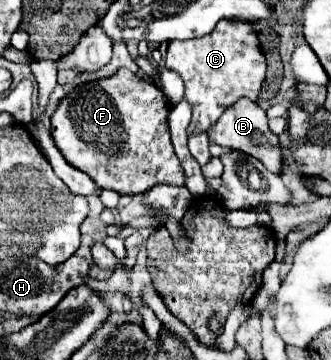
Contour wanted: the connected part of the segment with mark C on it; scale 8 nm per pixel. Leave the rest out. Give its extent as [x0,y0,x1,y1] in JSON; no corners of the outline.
[165,18,265,134]

